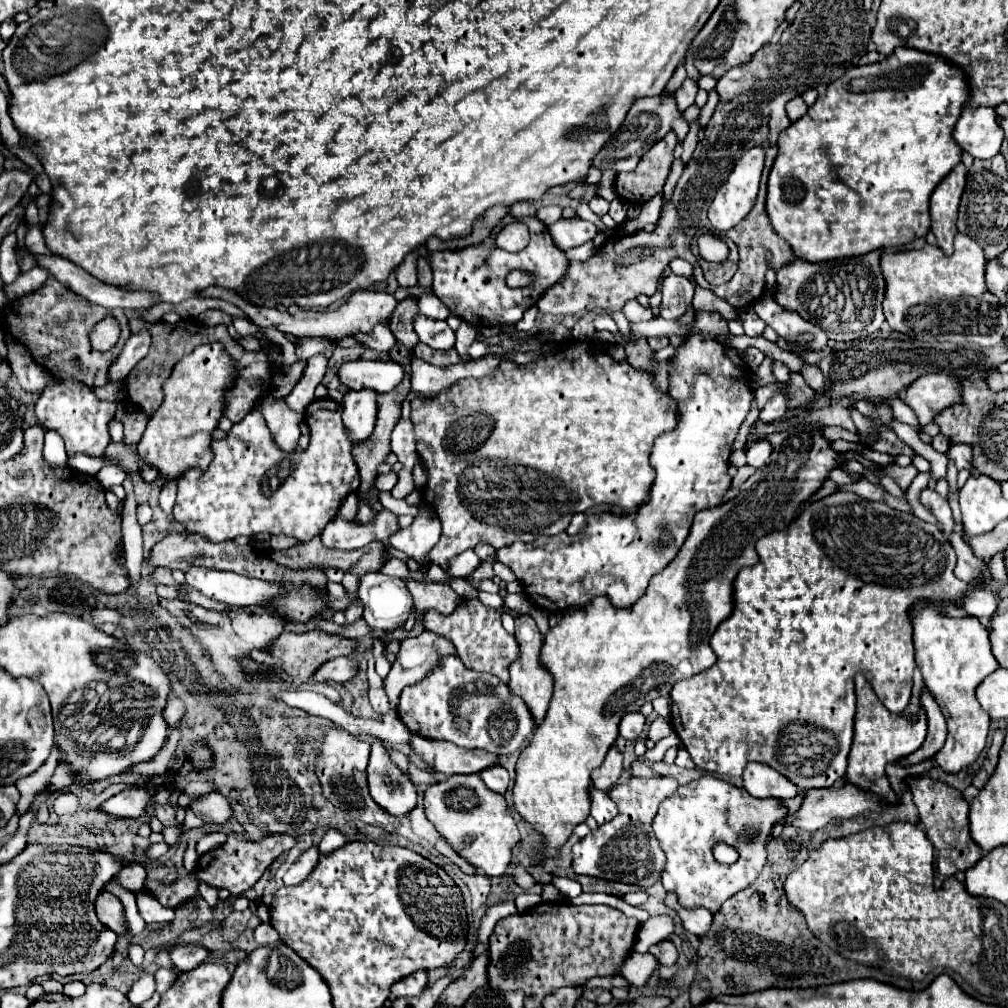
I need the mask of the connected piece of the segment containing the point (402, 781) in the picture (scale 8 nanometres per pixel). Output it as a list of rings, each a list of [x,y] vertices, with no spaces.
[[[373,742],[367,766],[371,798],[391,816],[407,816],[417,806],[417,788],[389,758],[383,742]]]

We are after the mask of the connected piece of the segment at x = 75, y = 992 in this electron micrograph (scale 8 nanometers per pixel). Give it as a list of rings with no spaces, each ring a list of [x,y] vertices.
[[[78,980],[71,981],[64,985],[63,994],[71,998],[75,998],[83,995],[85,992],[85,989],[86,989],[86,986],[82,982],[79,982]]]

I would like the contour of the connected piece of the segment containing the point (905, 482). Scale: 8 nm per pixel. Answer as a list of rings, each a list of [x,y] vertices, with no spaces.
[[[895,464],[883,468],[883,472],[885,472],[887,476],[891,476],[891,478],[899,484],[899,488],[901,488],[903,492],[909,488],[909,484],[913,482],[913,478],[919,474],[915,466],[907,466],[907,468],[901,468],[901,466],[899,466],[899,468],[897,468]]]

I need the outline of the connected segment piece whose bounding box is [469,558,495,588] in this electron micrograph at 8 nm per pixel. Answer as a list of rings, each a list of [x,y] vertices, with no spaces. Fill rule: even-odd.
[[[487,558],[473,574],[469,574],[469,578],[471,578],[471,584],[477,588],[477,582],[479,580],[483,580],[483,578],[493,578],[495,574],[493,574],[493,558]]]

